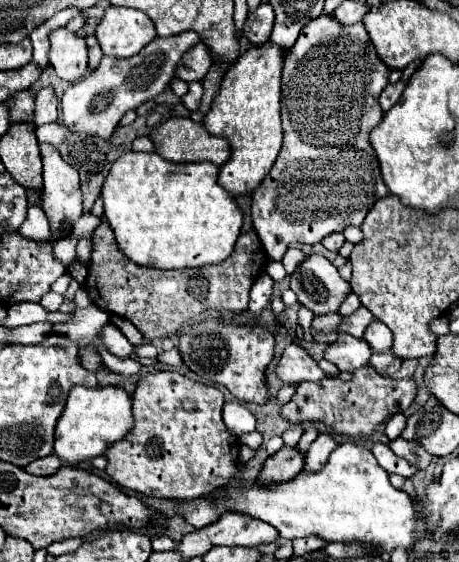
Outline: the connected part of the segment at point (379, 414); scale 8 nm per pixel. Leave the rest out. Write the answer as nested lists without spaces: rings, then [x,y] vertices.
[[[367,365],[357,369],[349,383],[329,377],[315,383],[301,383],[291,401],[281,407],[281,417],[293,425],[309,425],[315,421],[329,431],[369,441],[381,423],[385,423],[395,413],[405,411],[413,403],[415,393],[417,389],[413,379],[383,377],[375,367]]]

